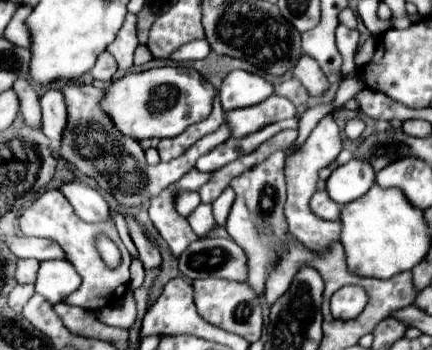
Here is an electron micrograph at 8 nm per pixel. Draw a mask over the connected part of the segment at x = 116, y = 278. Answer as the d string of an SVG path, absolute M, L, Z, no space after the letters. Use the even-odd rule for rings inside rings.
M45 191L29 209L23 211L23 215L19 217L19 227L21 227L23 235L27 235L27 237L51 237L51 239L55 239L63 247L63 251L67 253L67 259L73 263L75 271L81 275L81 279L83 279L81 287L75 293L71 293L69 299L65 299L65 303L79 305L79 307L89 309L89 311L97 311L101 307L113 305L119 299L123 299L127 285L129 285L129 263L131 263L132 256L125 249L125 245L119 245L121 239L119 239L117 229L115 229L111 219L105 223L85 223L75 215L73 207L69 205L67 197L61 191ZM99 233L107 235L109 239L113 239L119 245L119 249L121 249L119 269L107 267L105 261L101 259L101 255L95 247Z

